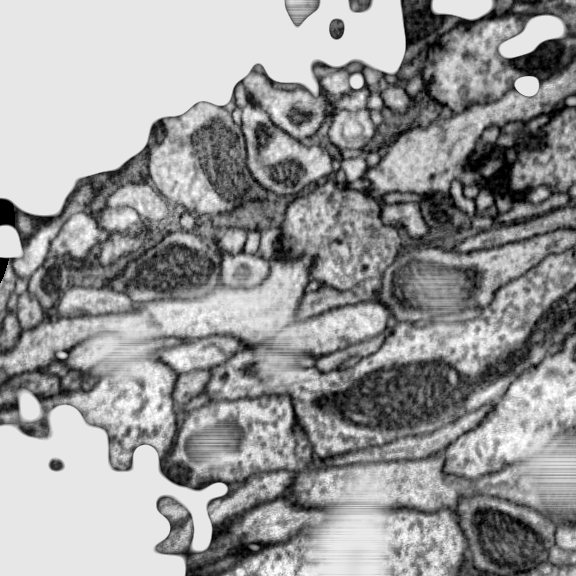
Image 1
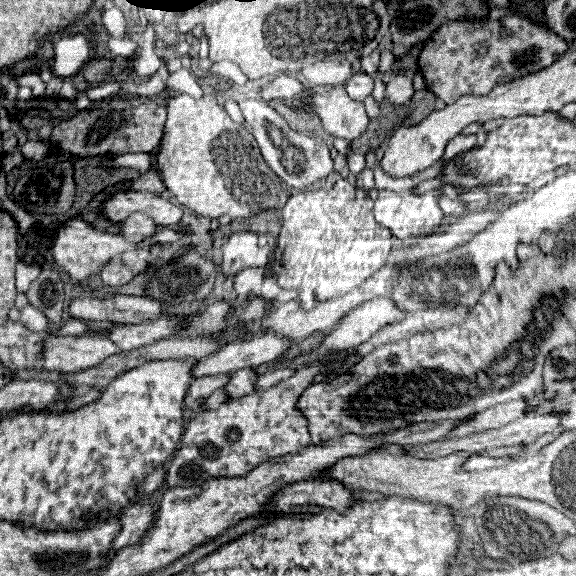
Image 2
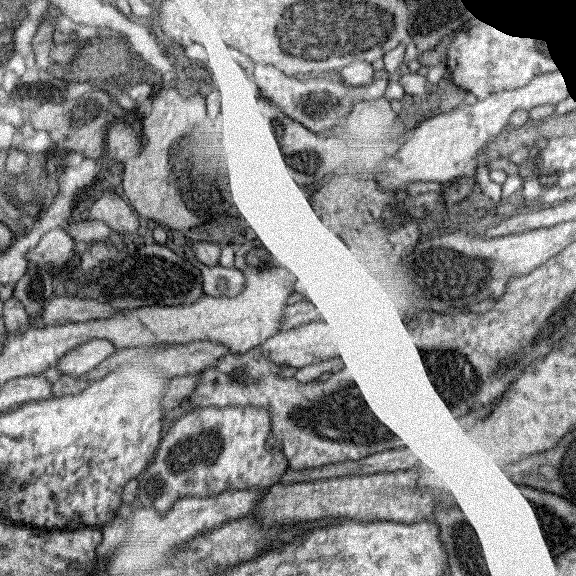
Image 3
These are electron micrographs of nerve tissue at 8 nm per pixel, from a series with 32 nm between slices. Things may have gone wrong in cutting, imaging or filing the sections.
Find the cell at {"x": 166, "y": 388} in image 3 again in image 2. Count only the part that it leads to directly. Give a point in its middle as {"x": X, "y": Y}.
{"x": 200, "y": 389}

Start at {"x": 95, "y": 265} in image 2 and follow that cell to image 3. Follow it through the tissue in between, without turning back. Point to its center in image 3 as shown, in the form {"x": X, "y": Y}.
{"x": 56, "y": 248}

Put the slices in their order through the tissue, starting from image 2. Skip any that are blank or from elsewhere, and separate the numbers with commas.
2, 1, 3

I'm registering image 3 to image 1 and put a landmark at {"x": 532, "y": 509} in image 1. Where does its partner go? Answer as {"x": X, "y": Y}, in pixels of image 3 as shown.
{"x": 555, "y": 496}

